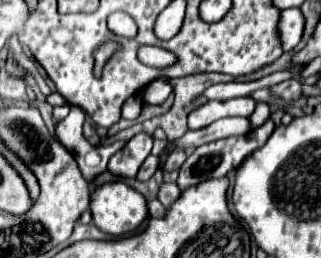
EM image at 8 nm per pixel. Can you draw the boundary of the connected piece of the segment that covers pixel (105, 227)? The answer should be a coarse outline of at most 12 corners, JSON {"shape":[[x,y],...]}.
{"shape":[[124,181],[90,193],[94,225],[126,235],[148,217]]}

